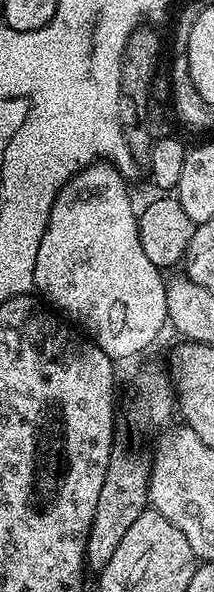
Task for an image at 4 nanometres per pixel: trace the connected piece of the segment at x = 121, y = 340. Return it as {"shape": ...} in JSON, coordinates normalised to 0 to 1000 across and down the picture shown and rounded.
{"shape":[[[458,269],[397,285],[374,285],[285,318],[238,350],[220,383],[182,410],[182,431],[164,431],[154,466],[154,488],[271,530],[393,557],[505,603],[533,606],[621,603],[668,595],[748,566],[752,554],[776,554],[785,532],[780,475],[757,456],[706,444],[659,409],[650,360],[621,355],[603,313],[607,307],[547,287],[547,280],[491,269]]]}

